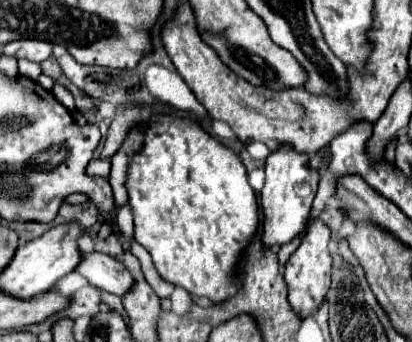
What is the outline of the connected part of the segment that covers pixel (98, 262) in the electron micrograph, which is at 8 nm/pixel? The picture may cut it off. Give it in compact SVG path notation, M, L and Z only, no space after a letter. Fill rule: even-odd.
M84 253L76 271L84 275L94 287L118 297L124 297L134 287L134 277L124 267L124 263L104 253Z

